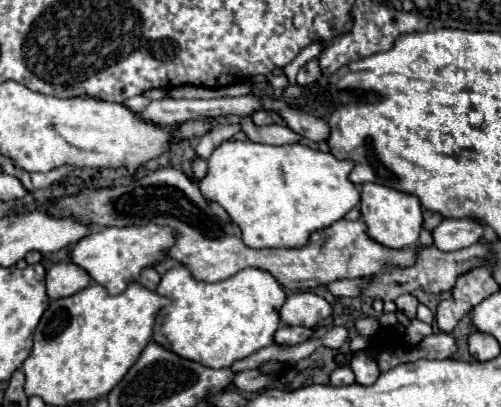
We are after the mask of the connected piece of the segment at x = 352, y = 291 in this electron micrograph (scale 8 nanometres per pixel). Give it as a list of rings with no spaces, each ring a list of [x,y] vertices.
[[[340,279],[340,281],[332,281],[328,285],[324,285],[334,297],[358,297],[360,289],[364,287],[366,279]]]

